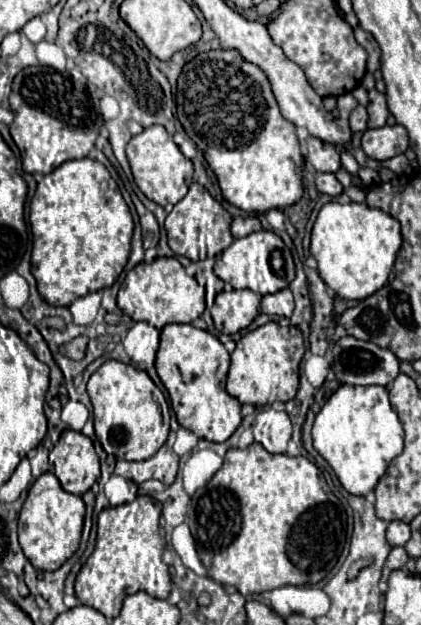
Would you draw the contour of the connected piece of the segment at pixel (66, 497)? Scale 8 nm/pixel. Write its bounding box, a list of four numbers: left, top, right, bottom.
[17,473,83,571]

